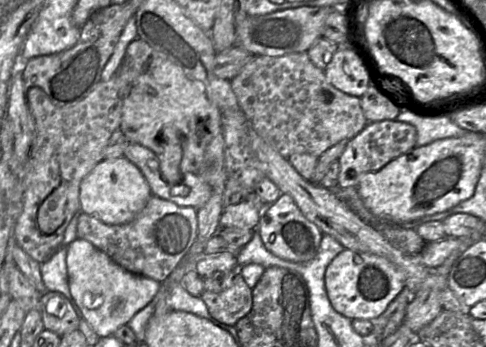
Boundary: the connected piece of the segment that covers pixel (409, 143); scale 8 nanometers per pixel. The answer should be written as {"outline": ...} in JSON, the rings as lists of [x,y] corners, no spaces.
{"outline":[[[397,120],[368,122],[365,128],[350,139],[339,157],[339,188],[356,187],[360,176],[382,169],[393,159],[409,152],[416,147],[417,130],[408,123]]]}

